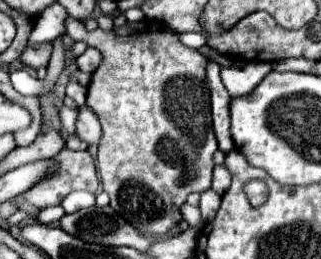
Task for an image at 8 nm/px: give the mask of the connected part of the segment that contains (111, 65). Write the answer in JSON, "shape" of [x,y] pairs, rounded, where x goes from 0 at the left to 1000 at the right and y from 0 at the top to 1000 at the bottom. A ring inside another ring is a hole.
{"shape":[[[209,73],[209,112],[202,127],[227,151],[227,158],[265,158],[277,181],[308,189],[308,205],[321,212],[315,251],[302,259],[302,274],[283,297],[283,328],[271,336],[271,405],[277,421],[290,421],[290,436],[308,452],[308,475],[321,490],[321,529],[308,552],[308,606],[302,606],[302,645],[308,645],[308,691],[321,714],[321,737],[340,753],[346,768],[346,799],[377,822],[377,838],[389,838],[389,853],[402,853],[402,869],[414,869],[421,884],[439,884],[439,900],[452,907],[477,907],[477,915],[508,915],[526,900],[526,884],[551,876],[564,853],[564,792],[576,784],[583,753],[601,737],[645,737],[651,730],[651,699],[657,699],[657,660],[664,660],[664,591],[676,583],[676,537],[664,514],[664,483],[657,483],[657,398],[651,398],[651,344],[645,344],[645,305],[639,305],[639,243],[645,220],[614,205],[607,189],[589,189],[576,174],[564,174],[564,158],[551,151],[551,127],[520,112],[514,97],[489,89],[489,81],[464,81],[445,73],[433,89],[396,89],[383,104],[352,104],[346,120],[271,120],[265,97],[252,81],[234,73]]]}

